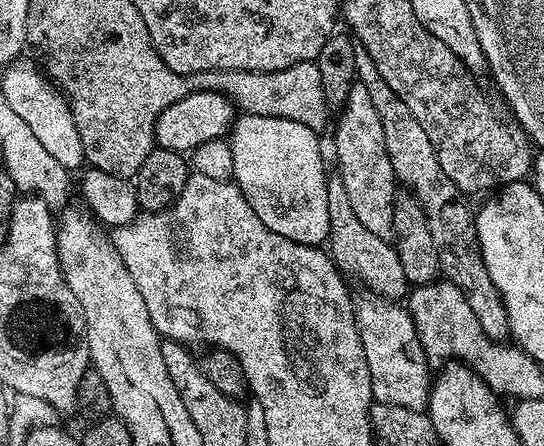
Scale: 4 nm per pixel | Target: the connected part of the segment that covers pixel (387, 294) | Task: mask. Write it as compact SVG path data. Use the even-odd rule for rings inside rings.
M328 178L326 192L330 219L330 237L327 245L335 266L348 278L363 281L372 294L382 295L383 298L392 301L402 300L408 294L409 284L405 277L404 266L401 265L401 259L394 246L388 240L379 238L375 233L370 232L358 220L342 178Z

